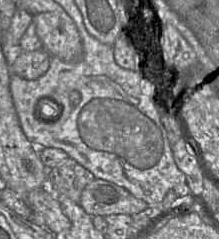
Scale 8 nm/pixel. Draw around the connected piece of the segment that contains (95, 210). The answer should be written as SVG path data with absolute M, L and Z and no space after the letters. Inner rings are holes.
M95 178L84 188L79 204L92 217L113 214L133 216L149 207L145 201L125 188L99 178Z

